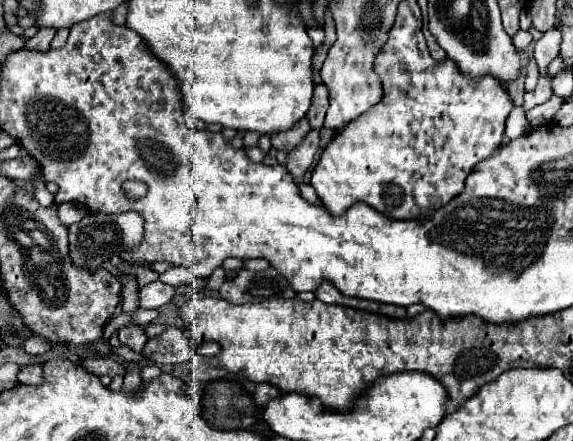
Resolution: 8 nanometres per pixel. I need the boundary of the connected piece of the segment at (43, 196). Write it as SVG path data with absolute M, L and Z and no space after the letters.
M44 179L38 183L38 187L36 187L36 191L34 191L34 197L38 199L38 203L40 203L42 207L50 207L50 205L52 205L54 195L50 195L50 193L46 191L46 187L44 187Z

